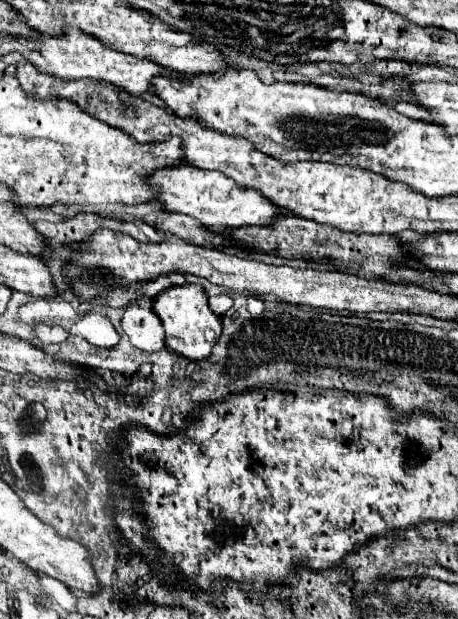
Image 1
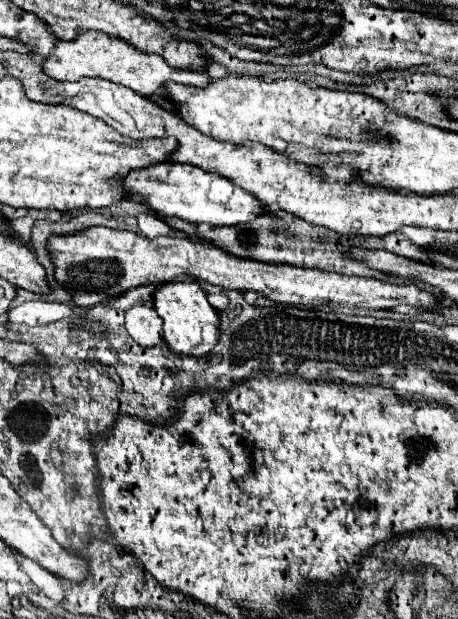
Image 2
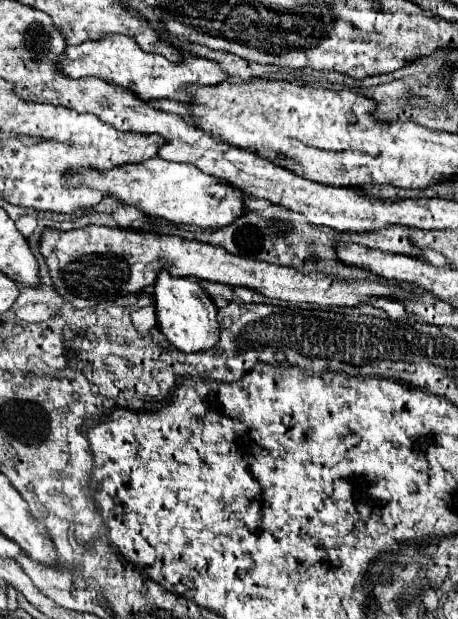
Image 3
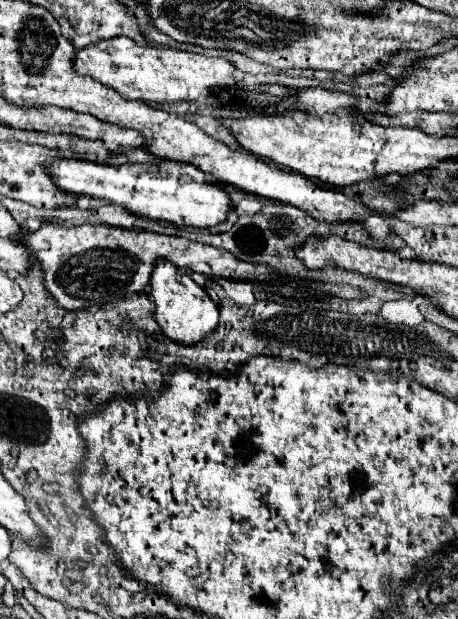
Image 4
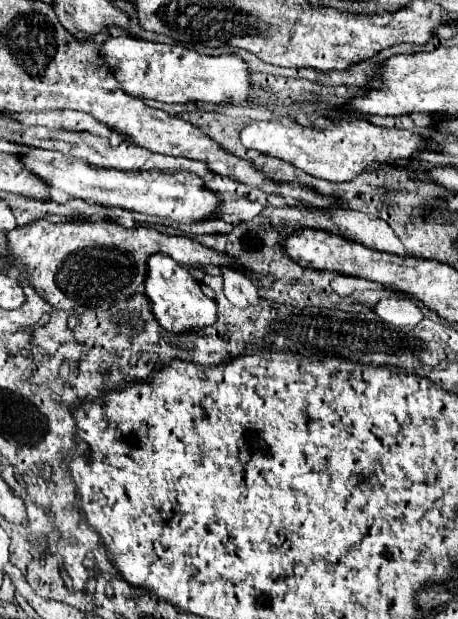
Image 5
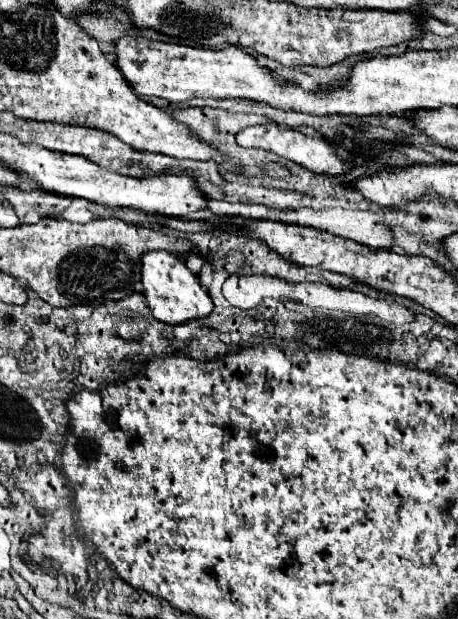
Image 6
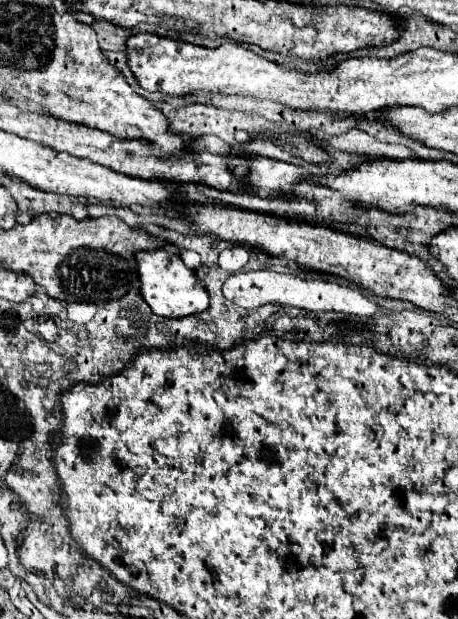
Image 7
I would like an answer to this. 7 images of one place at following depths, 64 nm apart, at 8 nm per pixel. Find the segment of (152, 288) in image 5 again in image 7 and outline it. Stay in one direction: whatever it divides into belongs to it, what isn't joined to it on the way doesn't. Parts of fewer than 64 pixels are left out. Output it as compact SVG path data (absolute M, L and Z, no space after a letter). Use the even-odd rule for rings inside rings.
M148 250L136 254L138 264L138 278L140 278L140 292L152 312L164 318L182 318L188 314L196 314L208 308L208 292L206 288L198 286L194 270L190 270L180 256L168 254L166 250Z

